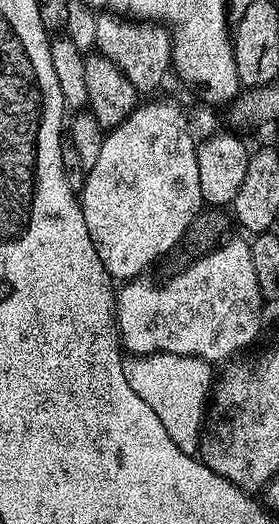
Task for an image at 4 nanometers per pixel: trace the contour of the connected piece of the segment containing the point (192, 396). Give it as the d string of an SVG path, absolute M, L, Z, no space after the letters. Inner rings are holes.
M155 352L153 356L139 356L124 361L126 382L130 382L130 390L158 414L162 426L166 426L166 434L178 450L188 456L196 456L202 431L200 423L204 420L204 407L208 404L208 391L212 388L213 365L207 360L199 360L196 356L179 356L169 352Z

